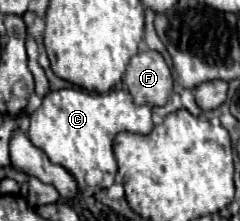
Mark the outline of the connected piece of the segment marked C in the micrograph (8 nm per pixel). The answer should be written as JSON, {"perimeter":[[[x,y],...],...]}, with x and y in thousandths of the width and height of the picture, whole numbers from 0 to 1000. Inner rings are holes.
{"perimeter":[[[267,398],[217,407],[167,471],[158,498],[125,516],[125,633],[158,661],[217,742],[267,751],[325,824],[342,878],[392,887],[425,851],[458,851],[475,833],[492,751],[467,697],[467,643],[500,597],[558,606],[625,606],[642,579],[633,489],[567,480],[550,434],[525,407],[467,407],[442,425],[375,425],[350,407]],[[400,769],[400,833],[358,824],[358,796]]]}

